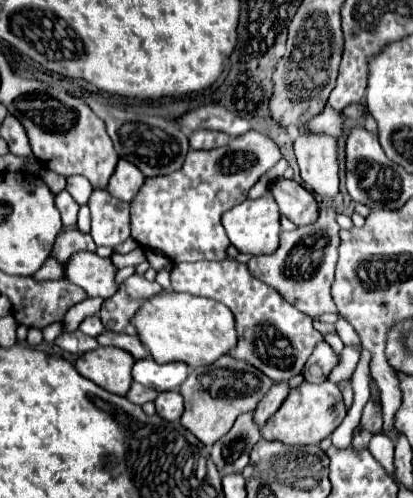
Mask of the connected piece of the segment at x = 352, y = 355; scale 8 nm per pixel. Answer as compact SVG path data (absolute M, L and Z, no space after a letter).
M345 345L341 353L340 363L329 374L328 381L338 384L342 380L351 378L359 358L360 354L357 351L357 347L353 347L353 345Z

